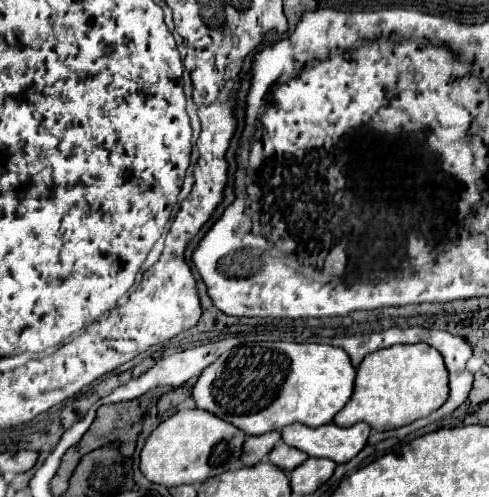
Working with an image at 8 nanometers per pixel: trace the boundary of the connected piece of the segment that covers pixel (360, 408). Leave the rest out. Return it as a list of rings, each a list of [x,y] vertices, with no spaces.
[[[399,344],[377,350],[359,364],[355,390],[349,404],[335,416],[339,426],[369,422],[373,430],[387,430],[411,424],[439,410],[449,398],[449,374],[443,356],[429,344]]]

